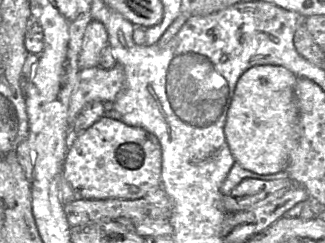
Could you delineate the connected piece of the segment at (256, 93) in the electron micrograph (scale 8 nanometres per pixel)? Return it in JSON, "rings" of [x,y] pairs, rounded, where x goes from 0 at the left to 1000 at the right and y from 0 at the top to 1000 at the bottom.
{"rings":[[[797,267],[760,284],[732,325],[689,514],[705,617],[745,691],[800,720],[874,704],[892,634],[911,601],[917,440],[905,391],[914,313],[855,267]]]}

